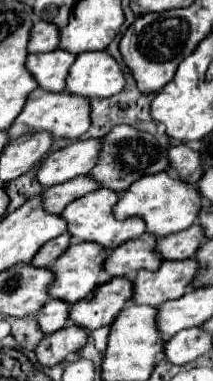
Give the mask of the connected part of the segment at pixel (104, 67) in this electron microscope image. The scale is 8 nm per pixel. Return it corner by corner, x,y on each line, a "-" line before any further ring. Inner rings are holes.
82,52
66,78
66,92
84,98
108,98
124,88
120,66
108,52

